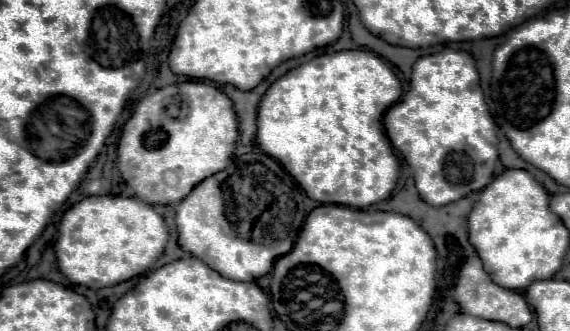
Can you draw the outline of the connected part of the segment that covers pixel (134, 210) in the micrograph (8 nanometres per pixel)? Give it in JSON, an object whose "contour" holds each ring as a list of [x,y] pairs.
{"contour":[[[85,197],[65,211],[55,243],[57,267],[75,285],[103,289],[145,273],[165,249],[167,227],[151,205],[137,197]]]}

